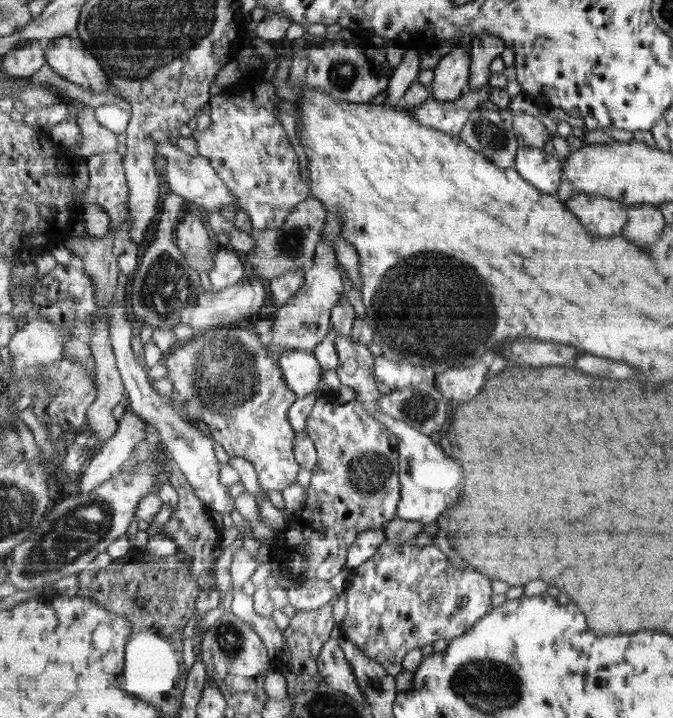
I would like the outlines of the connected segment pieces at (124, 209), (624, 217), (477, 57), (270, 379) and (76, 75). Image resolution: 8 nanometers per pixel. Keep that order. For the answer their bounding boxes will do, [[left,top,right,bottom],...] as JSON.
[[82,152,129,230],[565,192,629,236],[470,34,506,88],[166,324,304,493],[46,36,112,94]]

